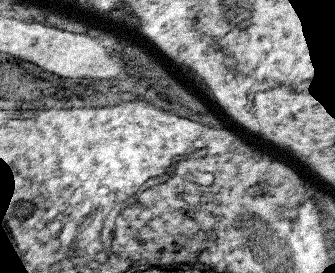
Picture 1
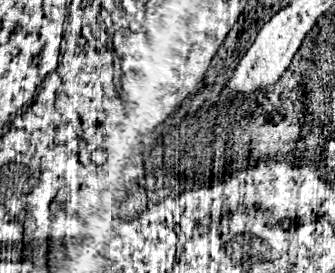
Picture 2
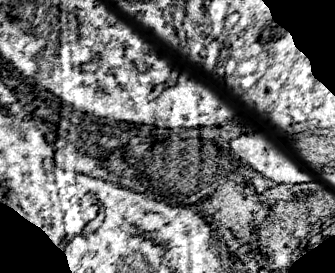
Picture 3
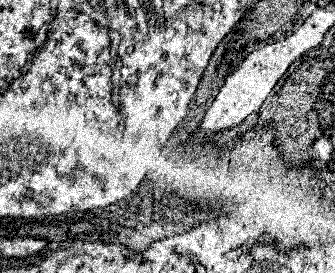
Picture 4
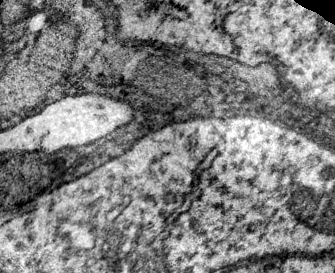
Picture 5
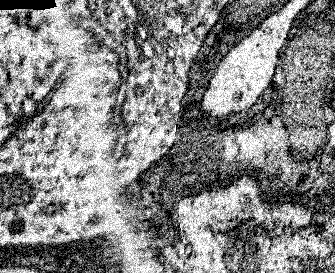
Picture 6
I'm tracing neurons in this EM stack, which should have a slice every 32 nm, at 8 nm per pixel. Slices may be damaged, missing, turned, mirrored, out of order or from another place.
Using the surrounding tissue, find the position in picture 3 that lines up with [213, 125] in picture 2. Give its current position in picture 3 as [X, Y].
[211, 158]

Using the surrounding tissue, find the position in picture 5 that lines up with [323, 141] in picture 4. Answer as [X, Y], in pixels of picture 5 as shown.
[31, 28]

